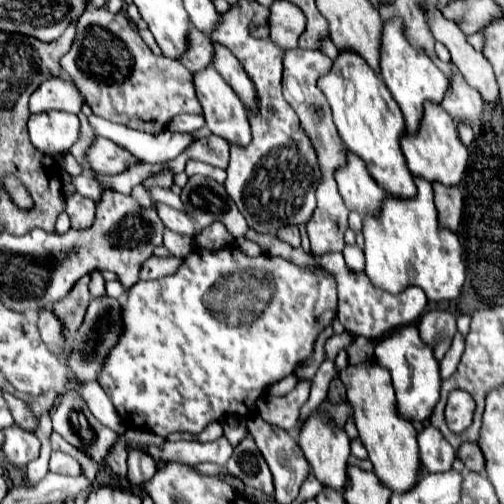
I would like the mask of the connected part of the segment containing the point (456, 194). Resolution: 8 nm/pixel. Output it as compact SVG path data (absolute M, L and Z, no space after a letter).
M433 183L433 193L441 223L455 231L461 223L461 213L463 213L461 191L457 187L443 187L443 183Z

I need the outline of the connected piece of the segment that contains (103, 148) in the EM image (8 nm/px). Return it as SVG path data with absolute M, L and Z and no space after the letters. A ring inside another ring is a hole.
M95 137L85 159L95 173L121 173L125 167L135 163L133 155L127 149L105 137Z

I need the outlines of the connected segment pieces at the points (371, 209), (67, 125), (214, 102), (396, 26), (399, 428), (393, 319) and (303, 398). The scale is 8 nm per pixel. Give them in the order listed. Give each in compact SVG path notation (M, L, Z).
M349 149L345 151L345 165L335 169L335 181L347 209L357 211L359 215L375 213L385 197L385 191L379 187L379 183L371 179L363 159L355 157Z
M45 111L31 115L27 127L31 143L45 155L67 151L79 137L79 119L67 111Z
M207 65L201 71L197 71L193 75L193 79L195 79L195 93L197 93L197 99L199 99L201 107L203 107L205 123L211 129L211 133L227 139L229 143L245 147L251 141L251 131L249 131L245 105L237 99L235 91L225 83L225 79L215 71L213 65Z
M391 19L391 23L383 25L381 77L405 115L407 131L417 131L421 115L423 115L423 103L427 99L433 103L441 103L441 99L449 87L449 79L429 59L429 55L425 51L419 51L419 47L411 47L411 43L407 43L407 37L403 35L403 23L399 23L399 19Z
M365 361L351 365L341 371L341 381L347 389L347 401L353 409L353 419L359 431L359 437L369 451L369 459L375 467L377 477L385 487L395 493L409 491L419 481L419 449L417 449L417 431L411 421L403 419L395 409L395 391L391 375L385 367L379 367L375 361Z
M327 253L321 257L315 257L315 261L325 267L329 273L335 275L339 283L339 313L337 319L341 325L351 331L353 335L363 335L367 339L381 339L383 335L391 333L395 327L409 325L417 321L427 305L427 297L423 295L421 287L407 287L407 291L401 291L399 295L391 295L383 289L377 289L369 279L365 271L351 271L343 263L343 253Z
M299 379L297 387L285 397L267 395L263 401L259 401L259 407L257 407L259 415L273 425L281 425L283 429L295 429L301 415L301 407L309 399L309 389L311 389L311 381Z

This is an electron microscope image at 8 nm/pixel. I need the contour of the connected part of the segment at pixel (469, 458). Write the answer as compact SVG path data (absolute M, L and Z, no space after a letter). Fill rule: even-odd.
M465 443L461 445L461 449L457 451L457 455L463 459L467 471L475 471L475 473L485 473L485 459L483 459L483 451L477 447L477 443Z

